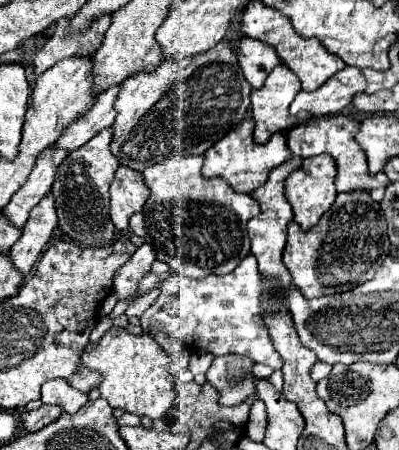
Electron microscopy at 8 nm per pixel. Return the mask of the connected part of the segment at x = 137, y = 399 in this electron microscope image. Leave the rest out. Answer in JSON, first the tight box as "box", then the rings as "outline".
{"box":[82,327,174,421],"outline":[[[122,327],[108,329],[94,347],[88,345],[82,353],[82,365],[102,375],[98,389],[110,407],[120,407],[138,417],[150,417],[152,421],[162,419],[174,401],[174,381],[168,373],[168,363],[168,353],[154,337],[136,337]]]}

